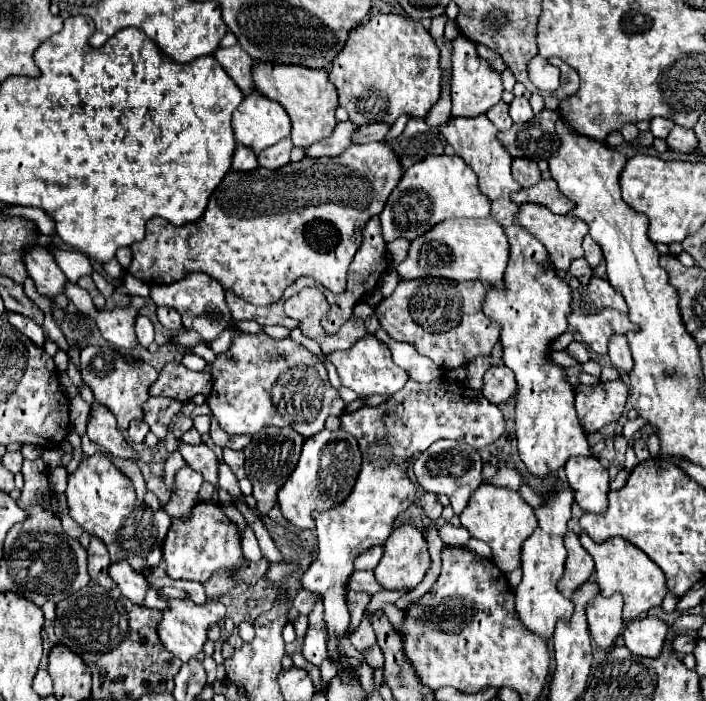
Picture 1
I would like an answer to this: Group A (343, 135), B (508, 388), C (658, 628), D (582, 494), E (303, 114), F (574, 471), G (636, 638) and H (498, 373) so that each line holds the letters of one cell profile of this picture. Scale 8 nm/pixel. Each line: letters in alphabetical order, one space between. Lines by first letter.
A
B H
C G
D F
E

